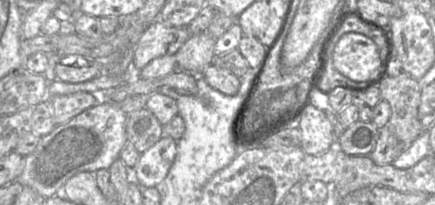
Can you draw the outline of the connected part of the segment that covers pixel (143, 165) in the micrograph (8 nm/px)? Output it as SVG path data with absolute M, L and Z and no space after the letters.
M161 137L153 146L141 153L133 168L132 179L141 188L155 187L167 176L176 156L177 141Z

